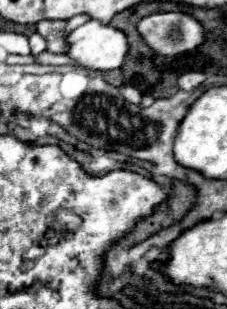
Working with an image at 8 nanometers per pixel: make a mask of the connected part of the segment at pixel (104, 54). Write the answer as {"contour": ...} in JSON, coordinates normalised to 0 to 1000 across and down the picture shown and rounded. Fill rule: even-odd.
{"contour":[[[396,65],[300,117],[300,181],[396,227],[511,227],[564,175],[564,123],[537,97]]]}

